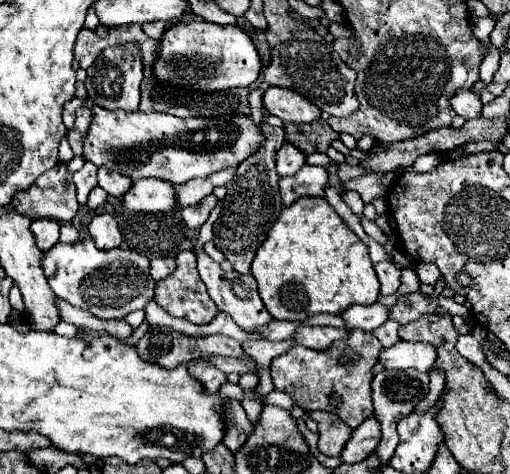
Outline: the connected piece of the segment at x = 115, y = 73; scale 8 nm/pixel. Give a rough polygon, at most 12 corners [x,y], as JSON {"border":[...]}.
{"border":[[134,44],[106,48],[86,70],[88,96],[106,110],[140,110]]}

